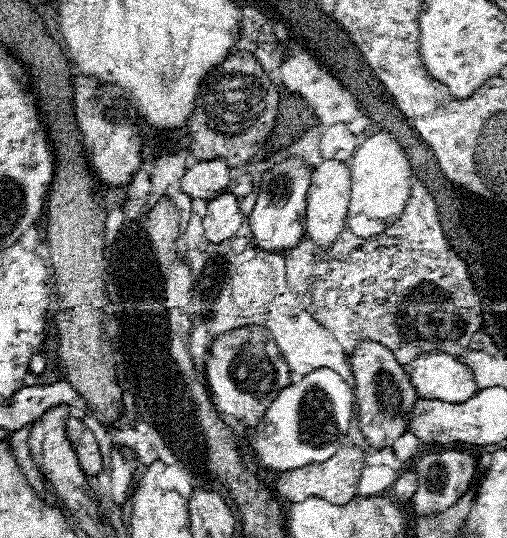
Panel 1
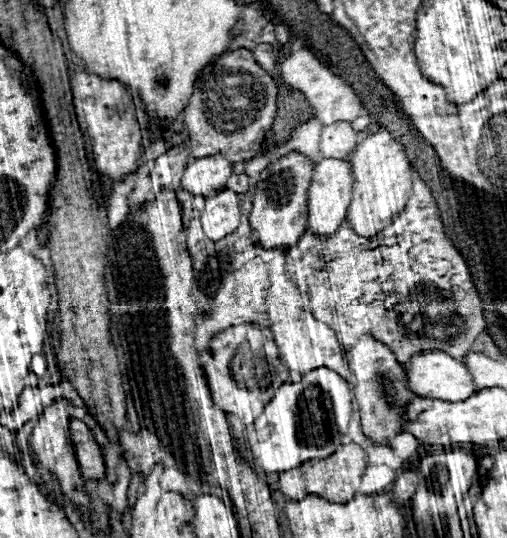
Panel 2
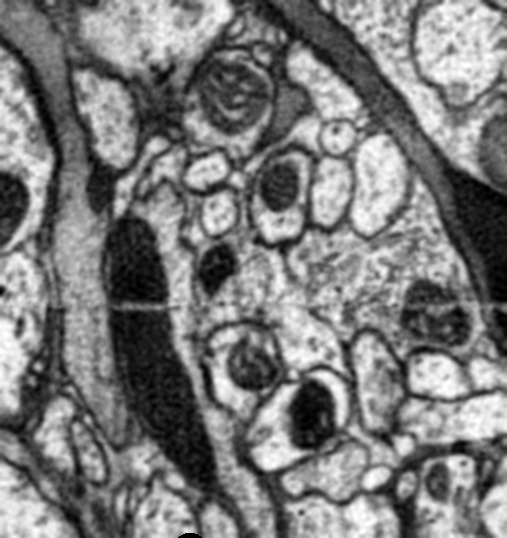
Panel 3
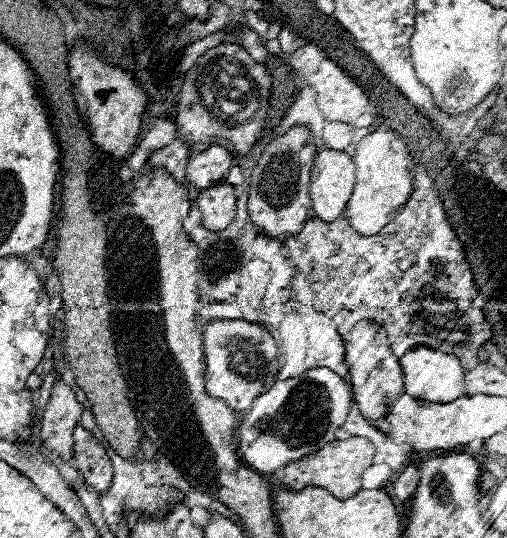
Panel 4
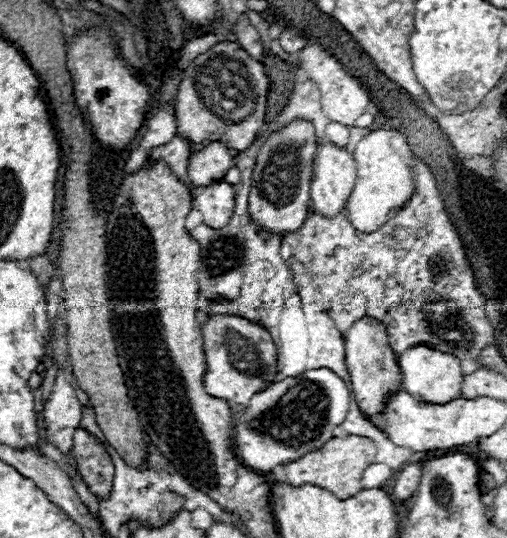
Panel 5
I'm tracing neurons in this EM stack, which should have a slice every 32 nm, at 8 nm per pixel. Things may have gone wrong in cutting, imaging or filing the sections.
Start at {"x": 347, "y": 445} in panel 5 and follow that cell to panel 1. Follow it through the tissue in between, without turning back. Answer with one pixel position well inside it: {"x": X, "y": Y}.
{"x": 337, "y": 481}

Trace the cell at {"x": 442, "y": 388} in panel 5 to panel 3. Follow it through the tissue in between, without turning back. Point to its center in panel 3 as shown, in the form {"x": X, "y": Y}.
{"x": 437, "y": 376}

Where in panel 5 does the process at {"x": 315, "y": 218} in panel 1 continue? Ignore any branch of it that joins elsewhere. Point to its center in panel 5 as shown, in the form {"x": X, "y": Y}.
{"x": 334, "y": 175}

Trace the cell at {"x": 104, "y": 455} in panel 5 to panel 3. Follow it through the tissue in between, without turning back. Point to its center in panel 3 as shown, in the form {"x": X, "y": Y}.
{"x": 90, "y": 460}

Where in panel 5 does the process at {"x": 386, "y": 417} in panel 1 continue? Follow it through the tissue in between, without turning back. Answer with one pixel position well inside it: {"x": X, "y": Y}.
{"x": 376, "y": 377}

